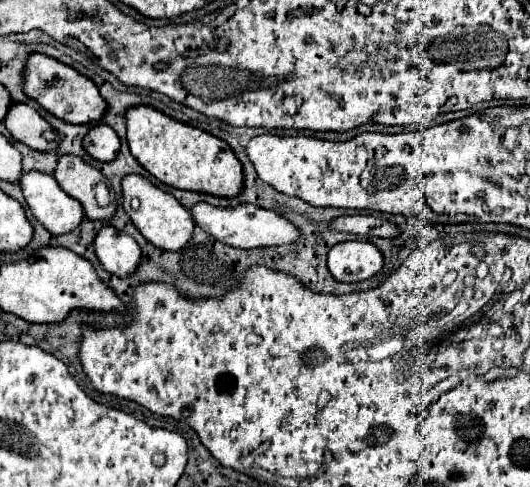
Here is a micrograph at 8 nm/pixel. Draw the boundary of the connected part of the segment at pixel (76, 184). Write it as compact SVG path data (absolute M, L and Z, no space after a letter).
M65 154L59 158L53 176L69 196L73 196L75 200L79 200L83 204L85 218L91 218L93 222L109 222L115 216L117 202L113 202L107 208L101 208L95 198L95 186L99 182L105 182L109 186L107 178L105 178L105 174L101 174L101 170L83 162L79 156Z

